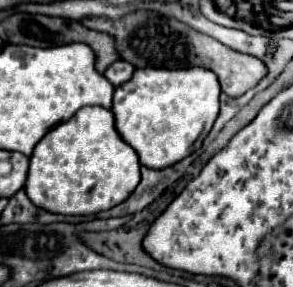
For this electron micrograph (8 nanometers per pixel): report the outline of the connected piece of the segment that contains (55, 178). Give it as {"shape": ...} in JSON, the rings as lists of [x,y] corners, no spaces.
{"shape":[[[82,107],[72,119],[46,133],[34,147],[26,193],[36,207],[50,213],[94,215],[122,203],[138,183],[138,155],[118,135],[112,111],[104,107]]]}

